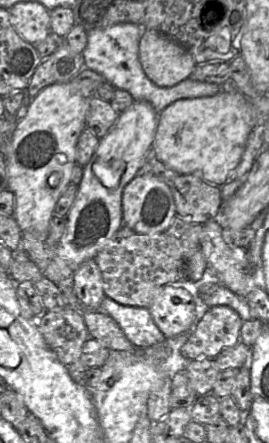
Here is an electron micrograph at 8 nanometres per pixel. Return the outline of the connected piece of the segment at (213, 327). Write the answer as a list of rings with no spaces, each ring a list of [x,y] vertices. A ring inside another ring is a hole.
[[[228,306],[209,308],[189,332],[188,340],[181,348],[182,356],[189,360],[217,357],[226,348],[234,347],[241,342],[243,322],[239,314]]]

